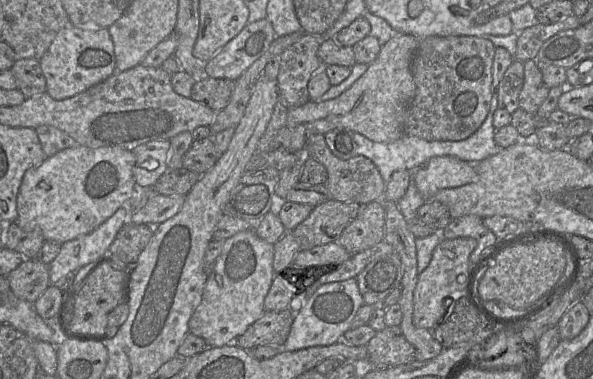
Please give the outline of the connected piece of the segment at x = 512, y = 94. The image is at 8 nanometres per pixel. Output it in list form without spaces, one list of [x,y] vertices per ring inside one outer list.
[[[513,60],[498,85],[498,107],[510,114],[519,107],[519,96],[524,83],[524,64]]]

